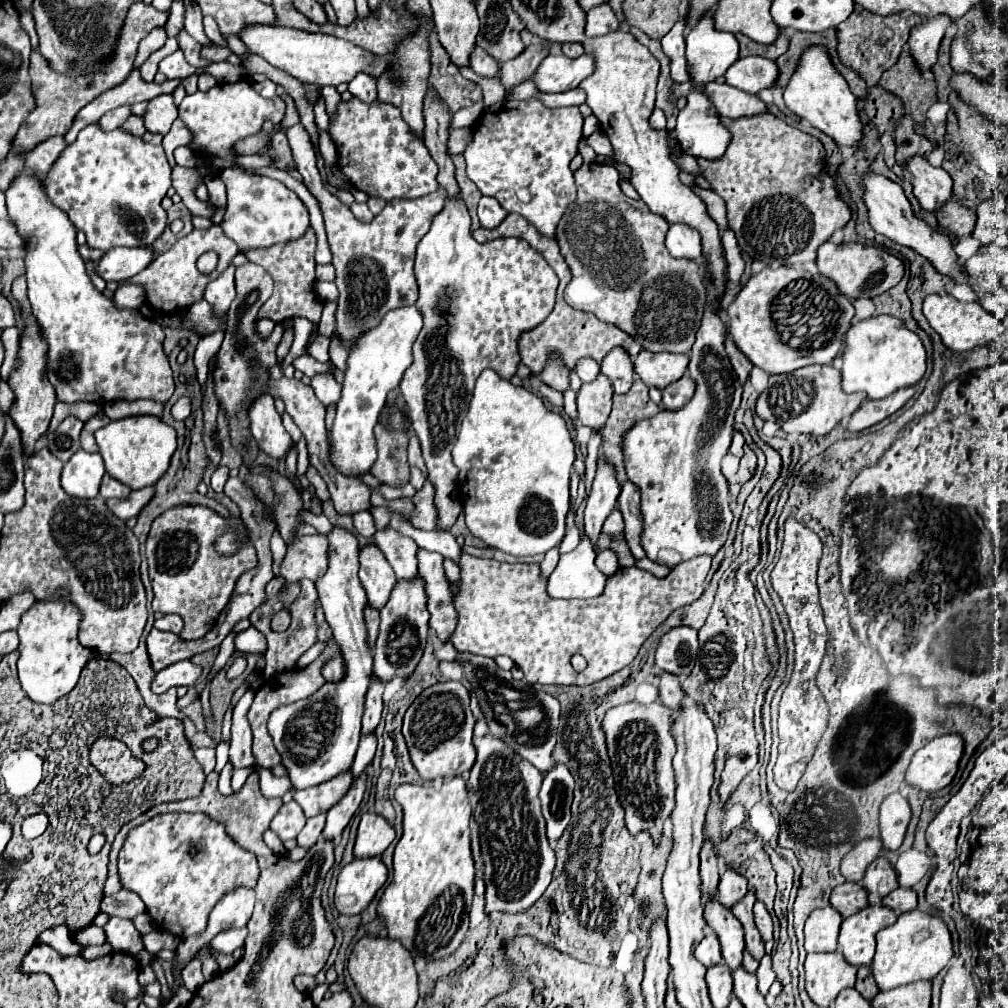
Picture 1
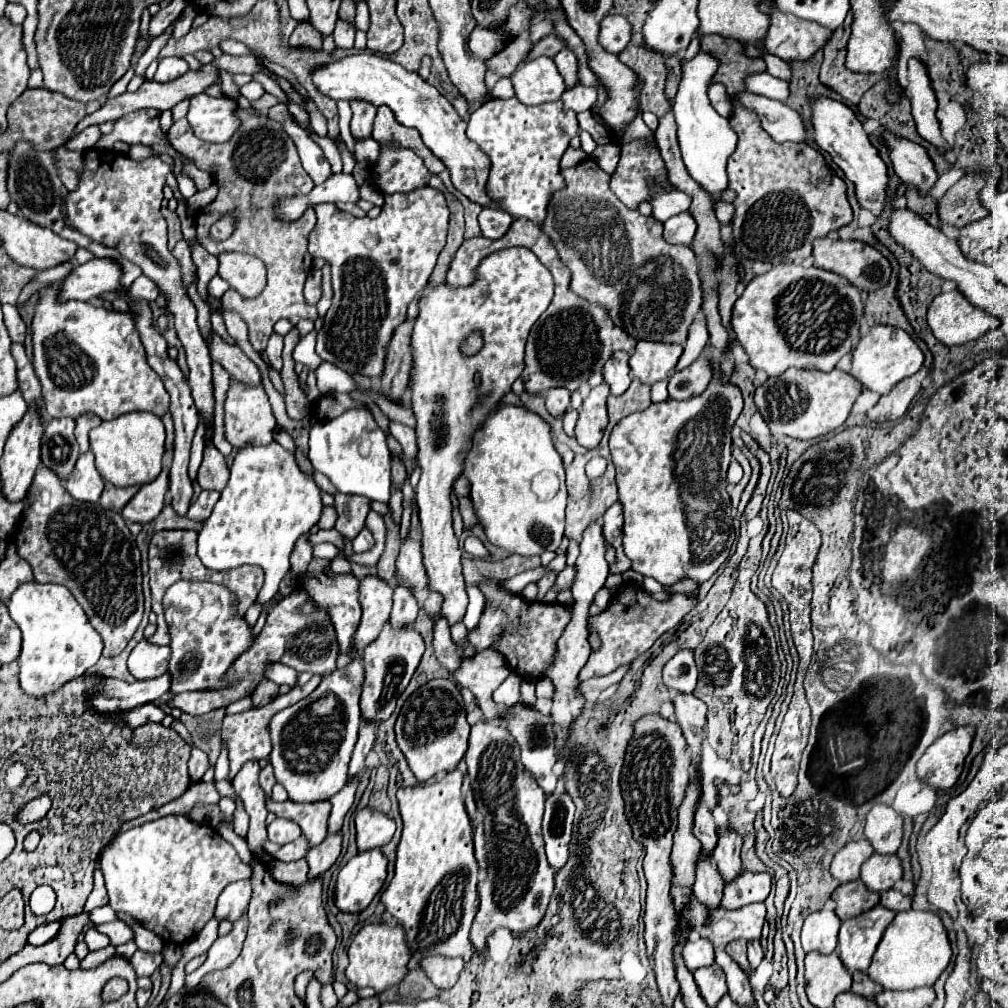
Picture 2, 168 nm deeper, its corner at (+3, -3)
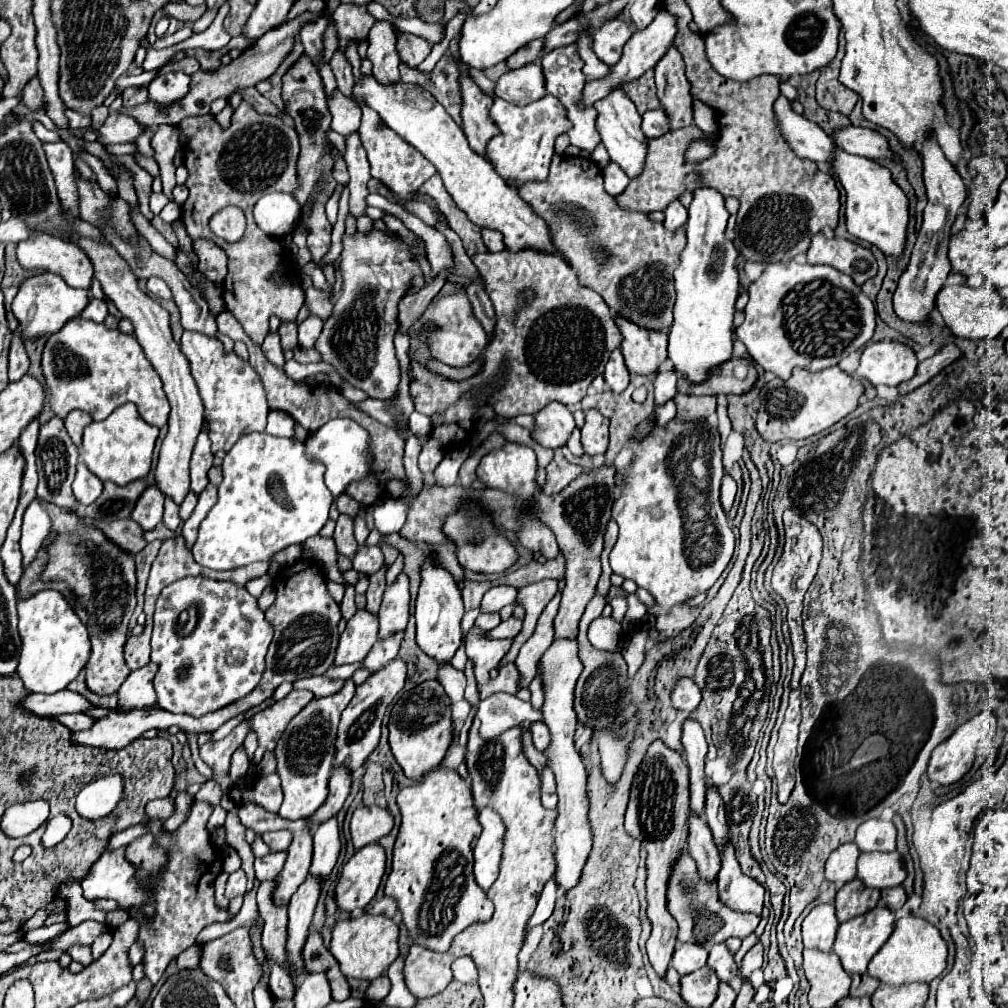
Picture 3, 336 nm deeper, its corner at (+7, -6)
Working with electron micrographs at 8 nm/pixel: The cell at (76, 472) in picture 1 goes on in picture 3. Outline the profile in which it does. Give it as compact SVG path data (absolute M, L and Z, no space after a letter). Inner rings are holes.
M79 462L77 476L73 482L73 494L75 494L77 502L81 506L89 506L91 502L95 502L99 498L101 492L103 492L103 482L93 472L89 472L89 468L83 462Z

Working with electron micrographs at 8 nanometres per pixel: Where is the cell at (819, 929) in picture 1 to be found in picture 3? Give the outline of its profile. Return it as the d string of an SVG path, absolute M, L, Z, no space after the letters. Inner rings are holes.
M833 904L815 906L803 920L805 948L817 948L821 952L829 952L833 948L837 928L839 922L835 918L835 906Z

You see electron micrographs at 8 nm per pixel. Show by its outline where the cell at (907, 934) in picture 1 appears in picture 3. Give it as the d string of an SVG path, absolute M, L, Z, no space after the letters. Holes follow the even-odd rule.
M905 916L897 920L891 938L885 946L871 958L869 974L885 984L901 986L905 982L931 982L947 966L947 944L939 930L919 916Z

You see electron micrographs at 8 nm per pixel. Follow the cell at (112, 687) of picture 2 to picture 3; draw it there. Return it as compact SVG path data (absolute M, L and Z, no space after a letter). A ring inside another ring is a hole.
M59 690L57 694L29 694L29 698L23 698L23 708L39 716L57 716L83 712L91 708L91 704L77 692Z

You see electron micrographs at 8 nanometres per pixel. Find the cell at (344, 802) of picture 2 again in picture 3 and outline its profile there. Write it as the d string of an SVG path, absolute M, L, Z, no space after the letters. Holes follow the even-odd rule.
M331 818L313 832L313 862L309 876L319 878L319 882L325 882L337 862L339 850L341 850L341 842L339 842L337 820Z

